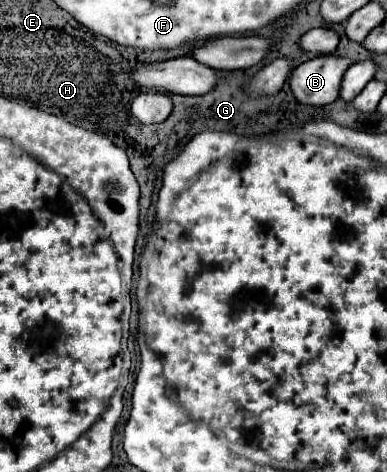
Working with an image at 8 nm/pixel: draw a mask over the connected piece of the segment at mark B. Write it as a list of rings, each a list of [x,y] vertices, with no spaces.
[[[319,55],[293,69],[289,85],[299,103],[327,105],[339,99],[343,73],[351,65],[349,59],[337,55]]]

